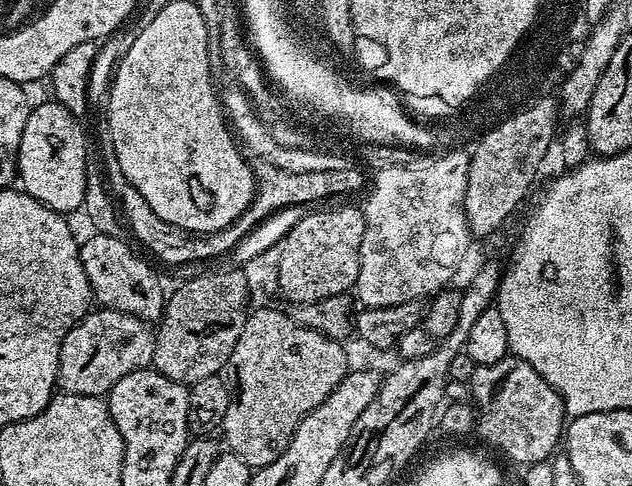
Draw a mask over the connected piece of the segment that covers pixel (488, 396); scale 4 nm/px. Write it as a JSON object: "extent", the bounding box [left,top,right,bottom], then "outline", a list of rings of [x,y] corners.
{"extent":[470,357,566,464],"outline":[[[507,357],[493,366],[477,366],[470,389],[474,402],[480,405],[476,430],[485,443],[496,438],[492,446],[512,450],[516,464],[543,462],[557,453],[556,445],[561,445],[566,430],[564,400],[530,364]]]}

